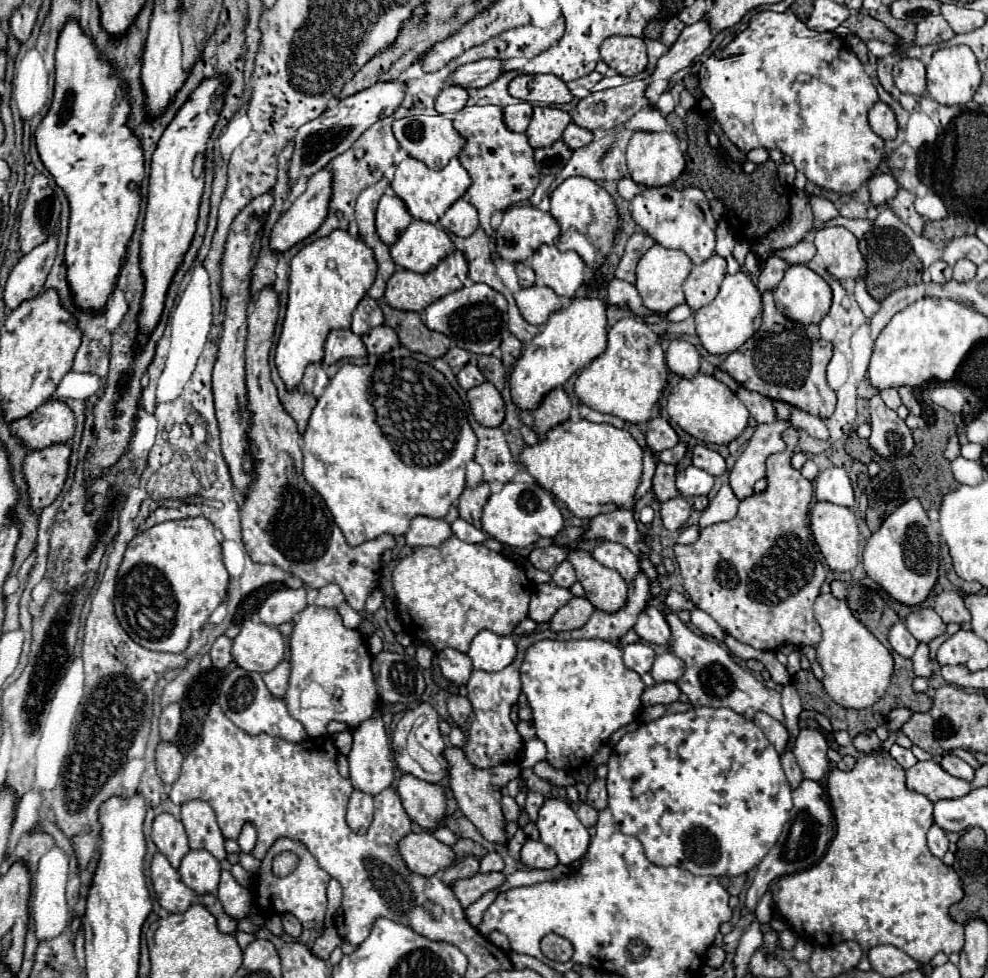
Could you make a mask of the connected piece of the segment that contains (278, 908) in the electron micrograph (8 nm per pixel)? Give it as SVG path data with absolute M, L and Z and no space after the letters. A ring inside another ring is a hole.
M277 838L273 842L273 846L267 850L265 858L261 860L259 872L257 872L257 890L255 893L255 904L263 911L269 910L273 914L293 914L303 928L307 930L321 930L323 928L323 918L325 918L325 910L327 910L327 884L329 884L331 876L317 864L317 860L313 858L313 854L305 848L303 842L299 840L291 840L291 838ZM291 850L299 856L299 866L295 868L295 872L291 872L285 878L277 878L271 874L271 860L275 854Z

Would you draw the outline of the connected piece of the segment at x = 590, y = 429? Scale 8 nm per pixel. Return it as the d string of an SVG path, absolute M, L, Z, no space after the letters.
M567 420L547 432L545 440L535 446L525 446L521 452L521 462L525 470L555 498L559 498L573 516L591 520L599 514L609 514L613 510L631 510L635 506L635 490L641 484L643 474L643 450L637 440L625 428L615 428L611 424L595 424L589 420Z

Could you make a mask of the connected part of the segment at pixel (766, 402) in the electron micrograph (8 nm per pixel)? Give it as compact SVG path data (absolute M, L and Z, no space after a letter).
M739 388L737 390L737 398L747 406L749 414L757 420L757 422L775 422L775 410L773 410L773 404L767 396L761 396L757 392L749 392L745 388Z

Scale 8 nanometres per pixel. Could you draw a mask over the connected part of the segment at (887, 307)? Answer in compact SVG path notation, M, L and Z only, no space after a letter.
M921 284L905 286L905 288L899 288L899 290L891 292L881 302L881 310L871 318L871 334L873 334L873 338L877 338L877 334L887 326L887 322L893 318L895 312L899 312L905 306L913 304L919 298L919 294L921 294Z

